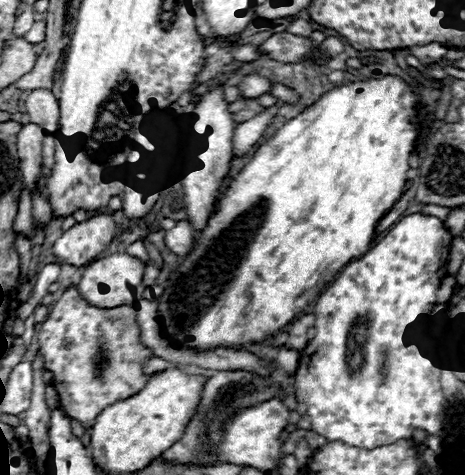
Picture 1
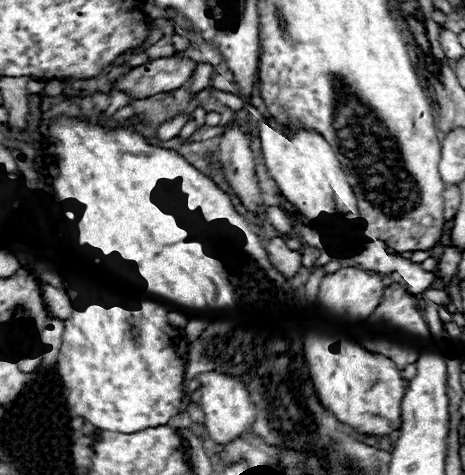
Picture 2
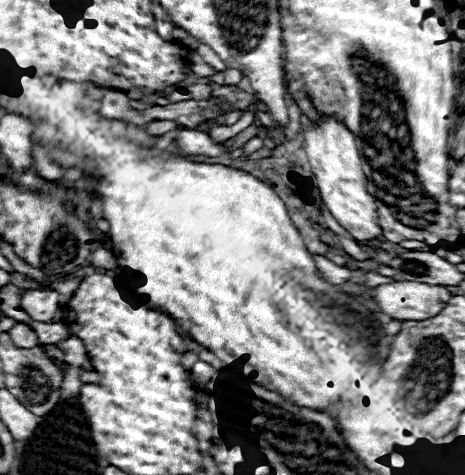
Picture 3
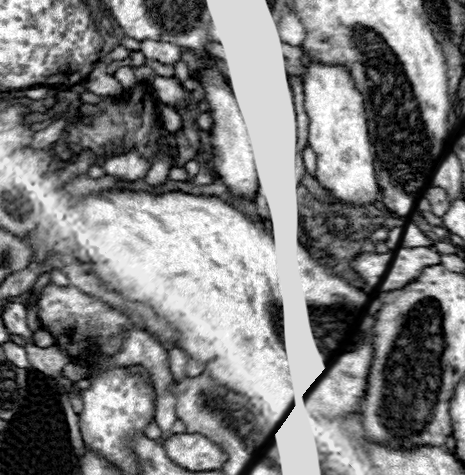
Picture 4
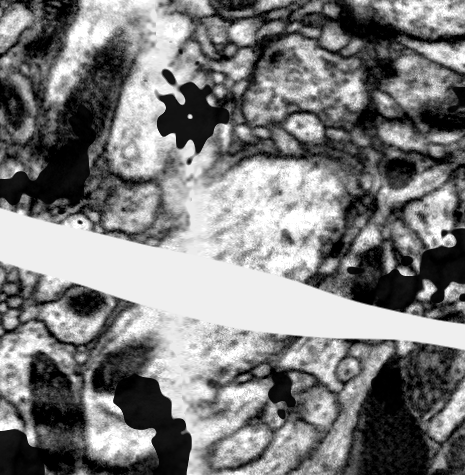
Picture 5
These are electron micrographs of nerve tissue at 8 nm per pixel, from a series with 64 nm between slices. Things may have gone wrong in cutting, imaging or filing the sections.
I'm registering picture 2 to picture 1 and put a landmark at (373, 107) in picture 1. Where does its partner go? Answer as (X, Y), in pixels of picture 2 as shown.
(86, 142)

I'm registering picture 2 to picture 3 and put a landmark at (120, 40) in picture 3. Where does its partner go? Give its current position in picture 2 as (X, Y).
(56, 20)

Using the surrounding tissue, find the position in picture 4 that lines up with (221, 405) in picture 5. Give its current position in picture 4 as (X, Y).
(204, 399)

